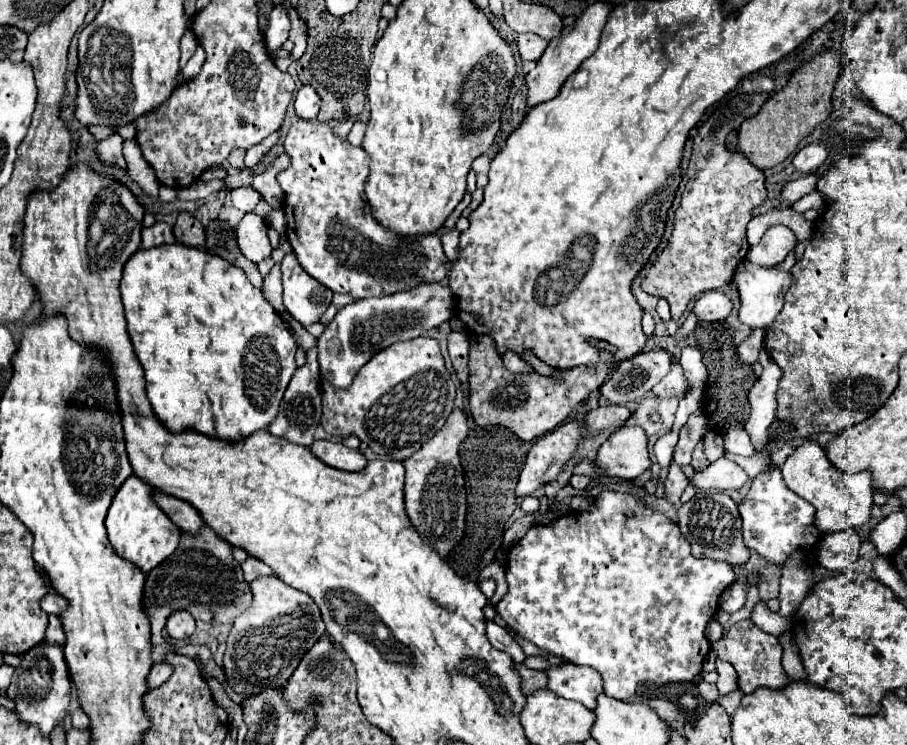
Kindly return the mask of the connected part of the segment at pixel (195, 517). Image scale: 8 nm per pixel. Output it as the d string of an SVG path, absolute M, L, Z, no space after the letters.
M153 489L153 501L157 503L157 507L179 527L185 529L189 533L197 533L197 529L203 525L201 515L193 509L193 505L189 505L187 501L181 501L177 497L165 495L159 489Z

